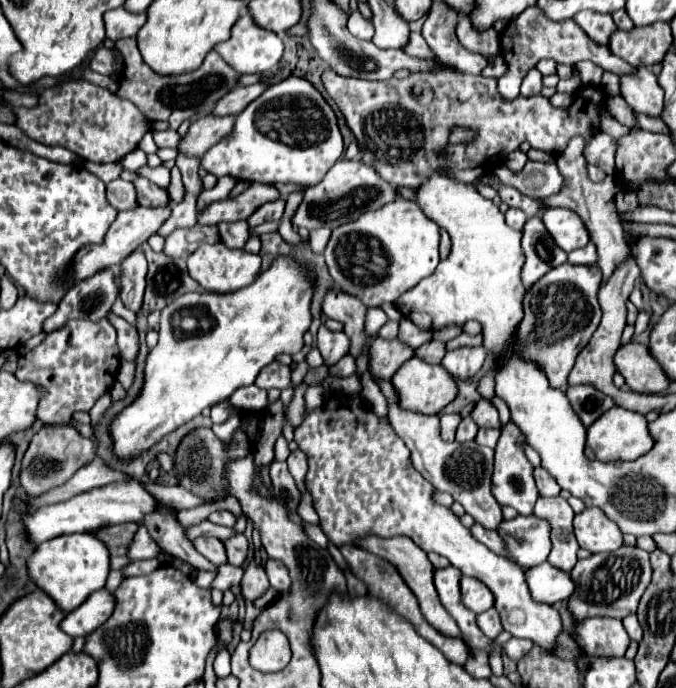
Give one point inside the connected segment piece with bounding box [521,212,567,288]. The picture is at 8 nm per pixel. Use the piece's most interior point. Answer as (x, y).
(541, 254)

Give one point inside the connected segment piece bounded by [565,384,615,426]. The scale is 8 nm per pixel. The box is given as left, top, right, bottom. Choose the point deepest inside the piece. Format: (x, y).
(589, 403)

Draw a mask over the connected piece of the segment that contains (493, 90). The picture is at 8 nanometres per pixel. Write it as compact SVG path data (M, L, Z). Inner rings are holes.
M441 64L431 74L415 72L409 74L409 78L405 80L389 80L389 82L365 82L355 78L343 78L335 70L327 68L321 74L321 80L327 94L335 100L335 104L343 112L345 122L355 136L361 162L371 166L385 182L409 188L421 186L437 170L443 170L453 180L471 184L481 176L485 176L487 172L493 172L493 168L501 164L501 160L507 158L507 154L511 154L513 150L517 150L517 146L525 140L531 144L531 148L549 152L551 156L559 156L559 152L565 150L569 136L579 134L585 136L585 140L589 142L591 136L599 132L599 108L603 104L603 92L595 86L581 88L577 92L577 100L569 108L551 108L551 102L543 96L529 98L517 96L511 102L499 94L495 78L469 76L453 70L447 64ZM453 124L473 124L473 128L477 128L477 140L473 144L449 146L447 138L449 128Z

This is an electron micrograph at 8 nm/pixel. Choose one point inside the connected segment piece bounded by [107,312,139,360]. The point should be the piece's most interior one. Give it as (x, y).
(127, 340)

